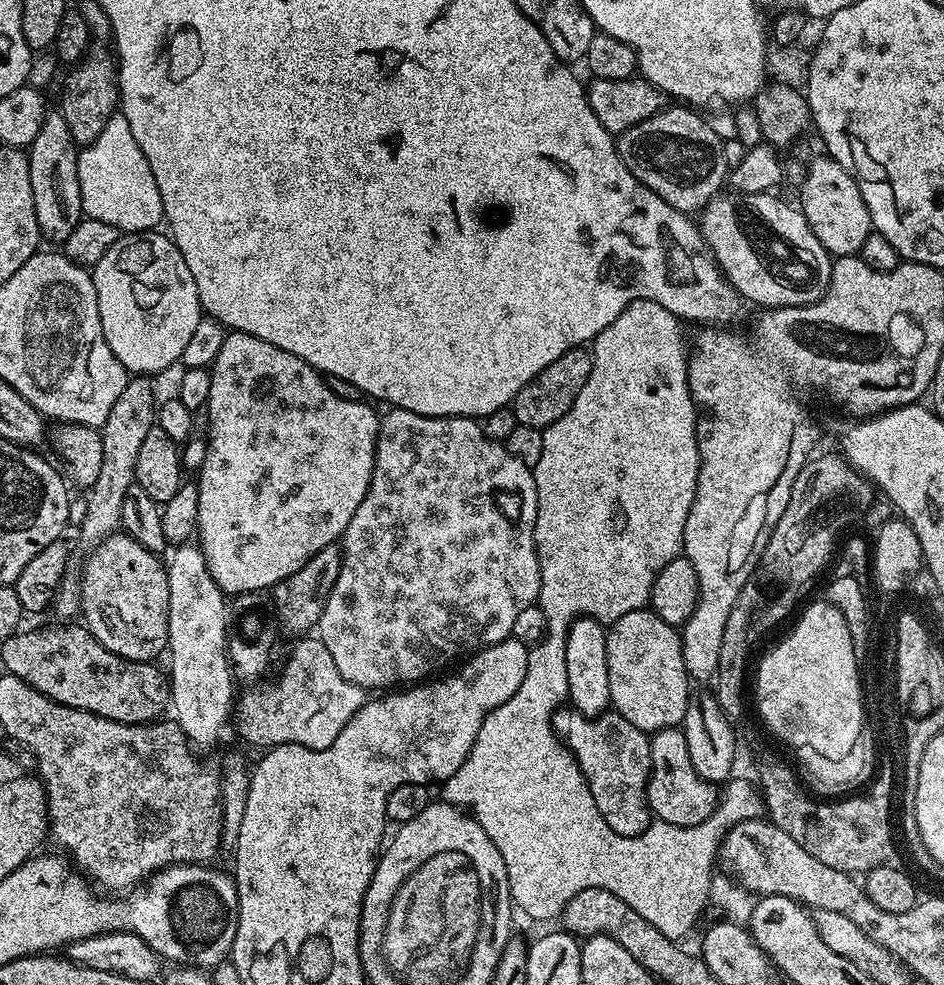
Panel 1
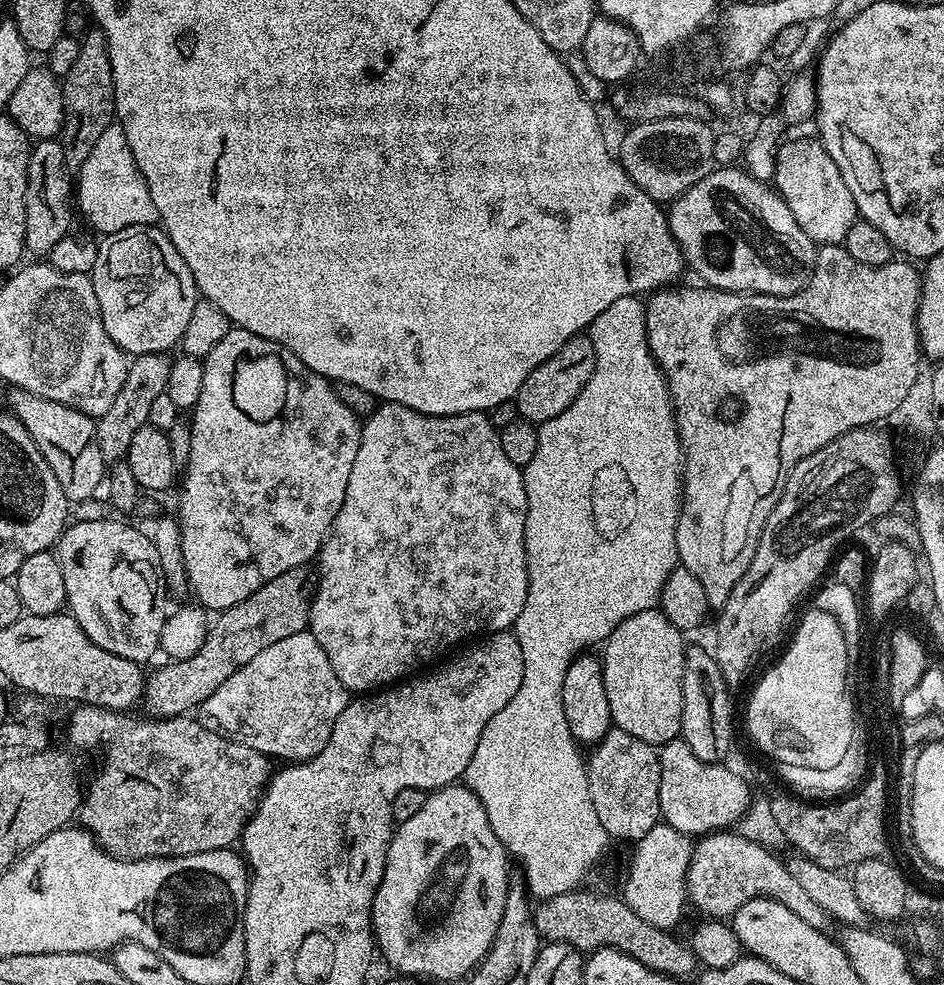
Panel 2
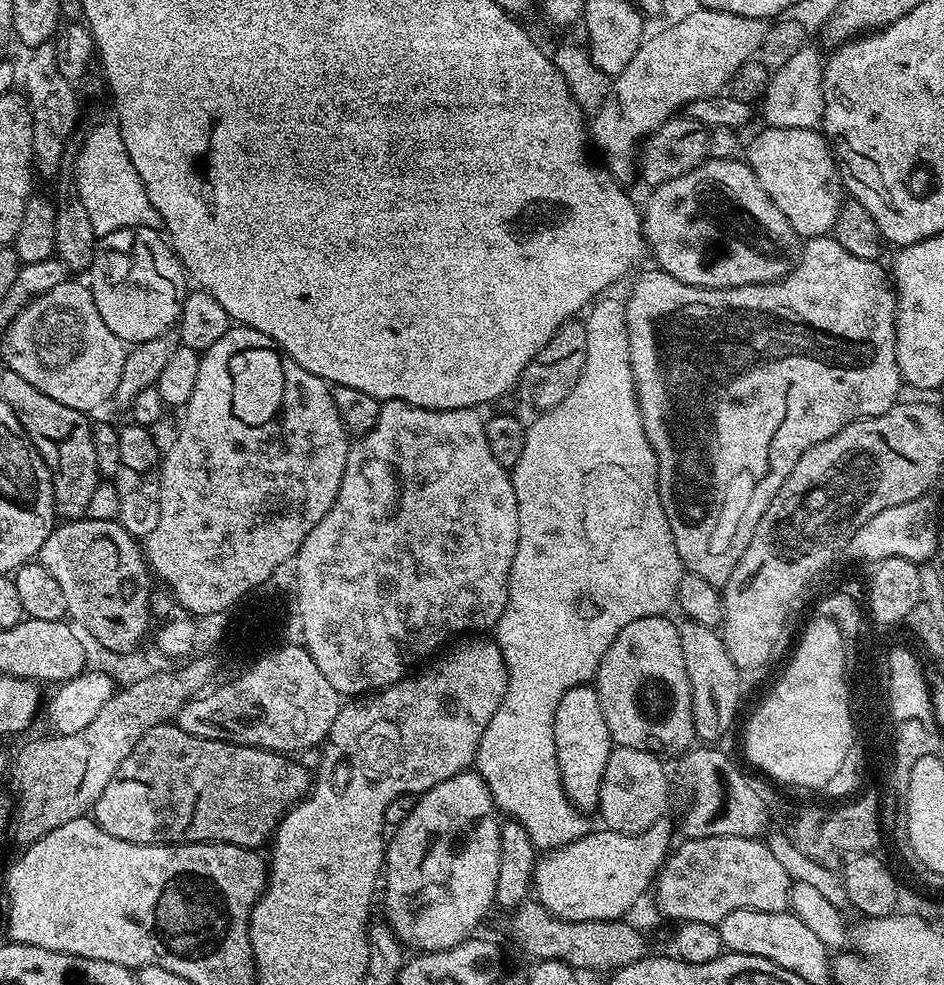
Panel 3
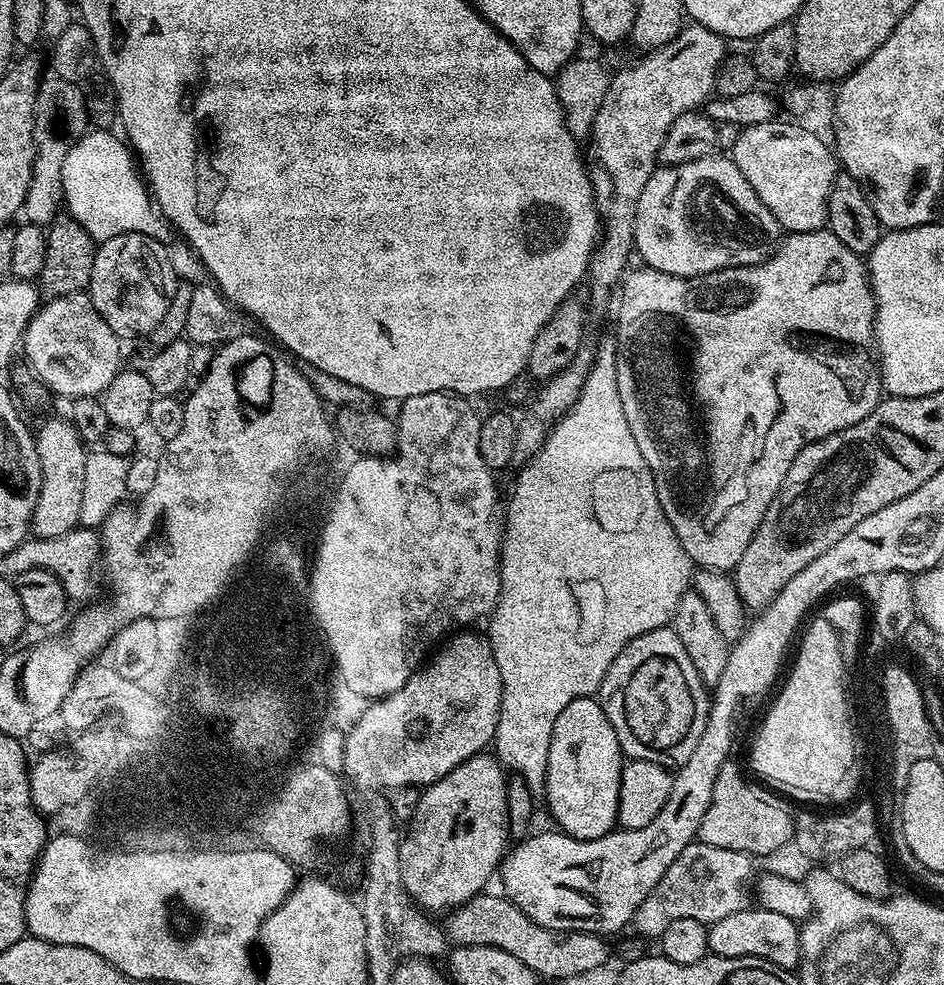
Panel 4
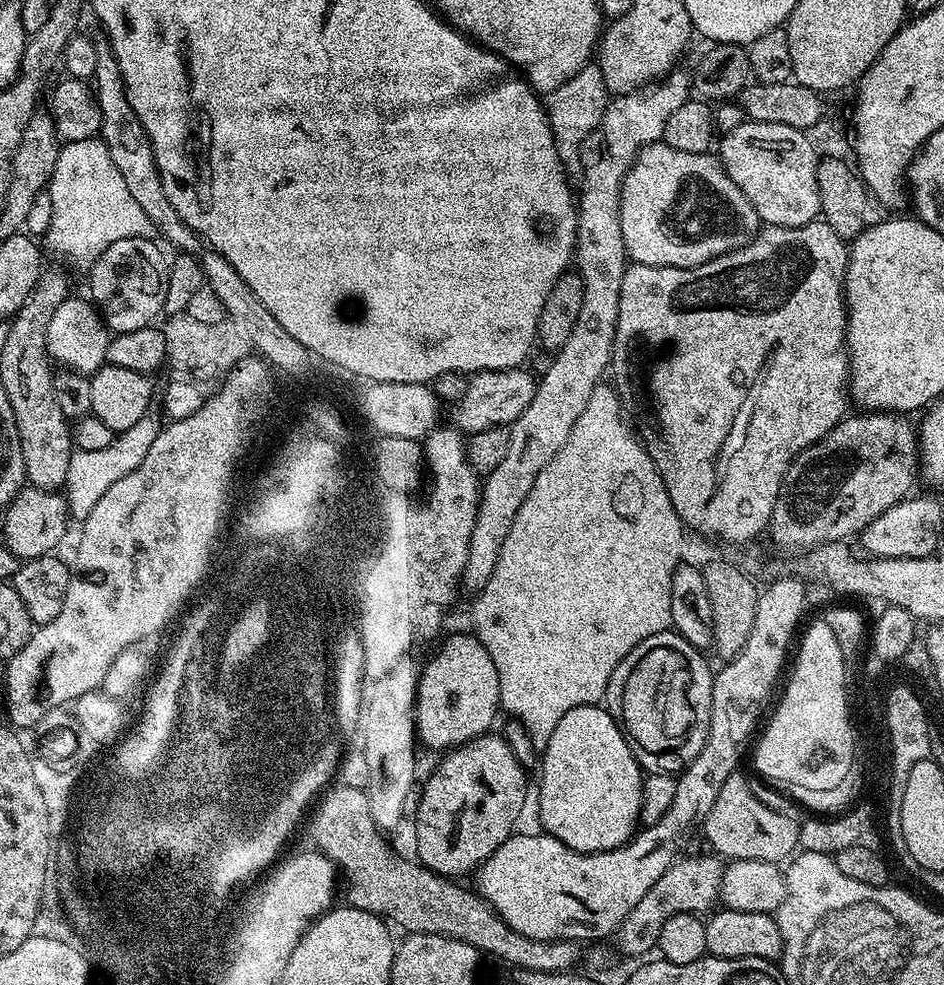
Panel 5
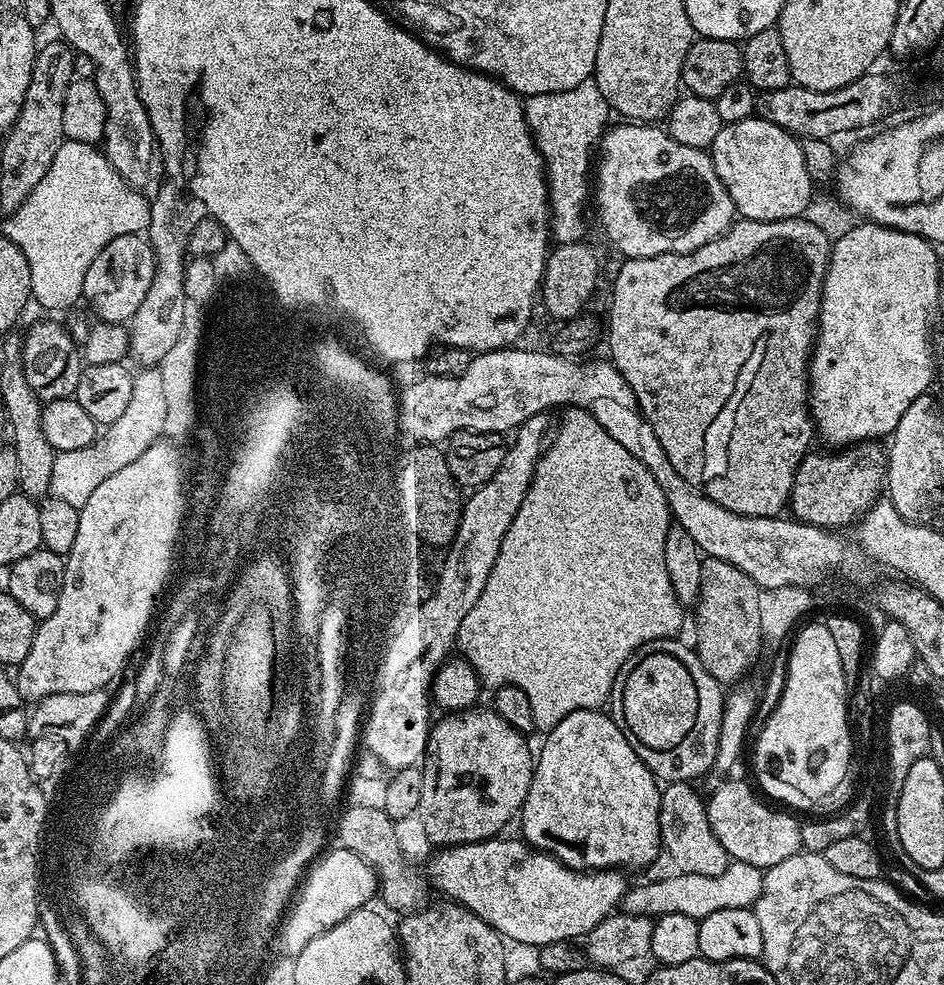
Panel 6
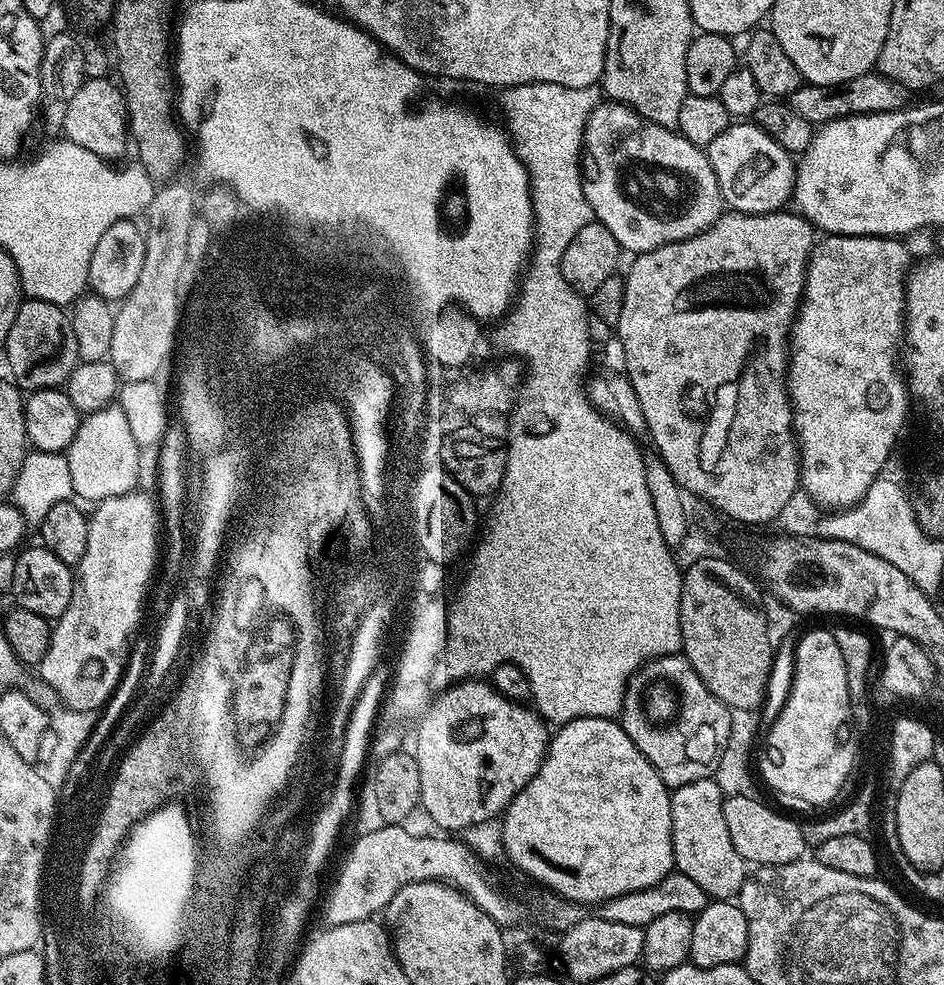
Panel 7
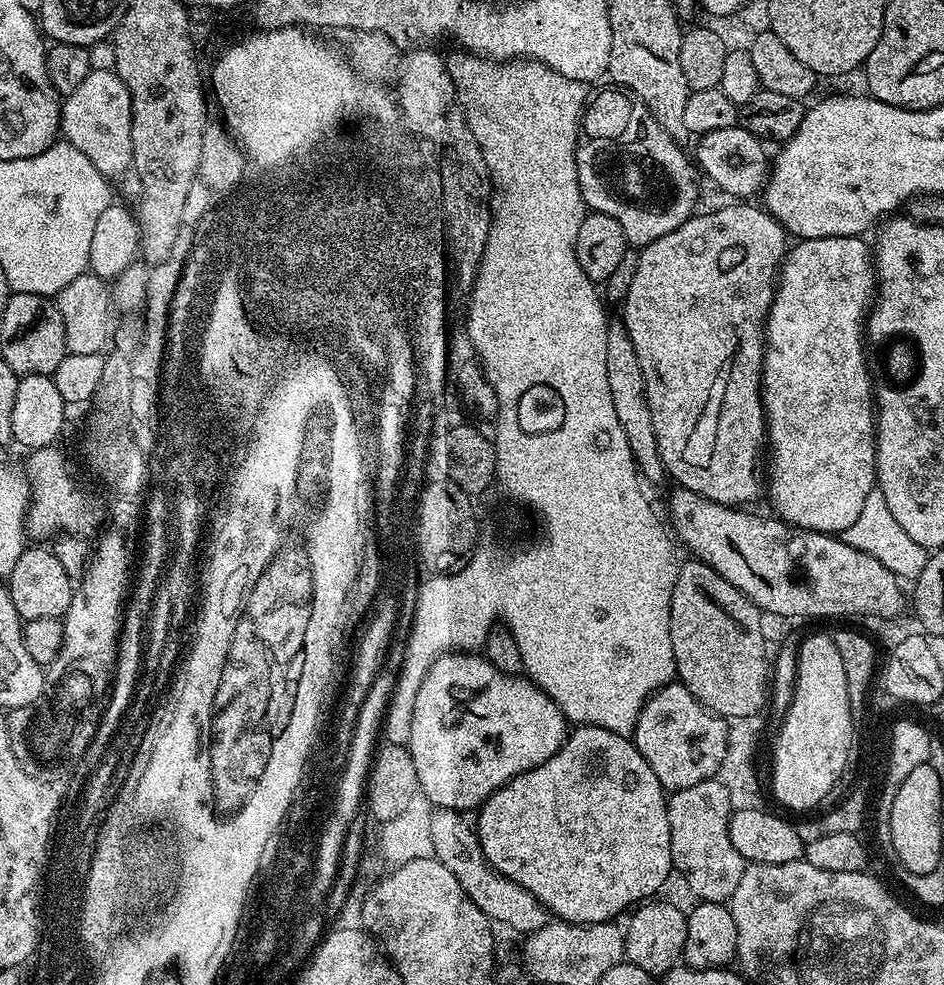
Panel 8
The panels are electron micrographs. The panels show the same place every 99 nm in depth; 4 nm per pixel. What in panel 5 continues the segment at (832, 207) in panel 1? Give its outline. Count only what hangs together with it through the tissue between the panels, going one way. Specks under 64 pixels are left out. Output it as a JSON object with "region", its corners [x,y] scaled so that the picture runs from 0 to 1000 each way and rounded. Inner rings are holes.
{"region":[[[798,122],[766,135],[761,153],[773,185],[794,201],[810,228],[840,231],[870,218],[867,195],[867,155],[849,131]]]}

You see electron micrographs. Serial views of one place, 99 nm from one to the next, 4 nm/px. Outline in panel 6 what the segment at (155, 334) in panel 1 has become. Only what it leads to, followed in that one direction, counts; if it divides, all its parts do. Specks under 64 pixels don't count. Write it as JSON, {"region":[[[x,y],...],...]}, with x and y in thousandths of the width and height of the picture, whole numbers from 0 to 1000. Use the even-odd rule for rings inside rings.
{"region":[[[133,238],[129,242],[121,242],[117,250],[95,266],[95,274],[91,274],[88,304],[103,317],[105,324],[112,329],[135,330],[141,319],[150,311],[150,303],[155,303],[155,294],[163,286],[165,277],[165,259],[161,249],[148,238]]]}

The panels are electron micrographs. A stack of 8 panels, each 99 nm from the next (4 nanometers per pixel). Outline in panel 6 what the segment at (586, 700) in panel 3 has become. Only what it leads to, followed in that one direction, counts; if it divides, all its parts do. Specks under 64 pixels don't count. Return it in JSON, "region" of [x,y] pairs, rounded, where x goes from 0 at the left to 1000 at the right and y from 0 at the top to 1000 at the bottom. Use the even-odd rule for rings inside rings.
{"region":[[[612,721],[608,725],[600,725],[591,737],[587,737],[575,748],[576,756],[570,759],[570,771],[567,773],[564,782],[564,793],[561,802],[557,806],[555,816],[549,825],[549,838],[551,837],[550,848],[556,857],[571,865],[579,865],[589,873],[594,873],[602,881],[609,885],[638,885],[641,883],[666,883],[665,881],[682,881],[695,873],[695,868],[700,868],[701,858],[699,856],[699,806],[700,797],[694,788],[691,787],[680,770],[672,765],[672,757],[663,753],[663,745],[653,735],[651,730],[640,721]]]}

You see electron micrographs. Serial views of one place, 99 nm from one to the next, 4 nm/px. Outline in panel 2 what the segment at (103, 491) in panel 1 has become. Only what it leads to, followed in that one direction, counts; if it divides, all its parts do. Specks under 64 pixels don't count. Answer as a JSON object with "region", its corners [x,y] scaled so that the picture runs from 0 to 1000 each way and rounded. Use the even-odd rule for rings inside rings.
{"region":[[[173,357],[144,361],[137,366],[132,388],[129,388],[129,393],[121,402],[112,420],[102,426],[104,457],[108,457],[110,468],[127,469],[135,464],[142,441],[157,429],[160,409],[168,400],[177,397],[181,366],[181,362]]]}

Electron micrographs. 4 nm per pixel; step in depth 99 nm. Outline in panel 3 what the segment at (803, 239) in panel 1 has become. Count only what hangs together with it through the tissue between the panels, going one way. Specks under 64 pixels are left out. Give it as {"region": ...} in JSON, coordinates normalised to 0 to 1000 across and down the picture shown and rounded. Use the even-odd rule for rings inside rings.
{"region":[[[751,160],[727,177],[722,177],[718,181],[710,181],[703,187],[694,188],[690,195],[691,200],[688,201],[686,208],[681,208],[680,211],[684,248],[689,253],[690,263],[692,260],[699,267],[696,268],[698,275],[710,278],[718,285],[730,287],[731,290],[748,292],[815,288],[821,284],[827,284],[829,280],[834,280],[843,271],[850,251],[850,242],[843,237],[841,229],[837,229],[837,225],[833,225],[833,217],[828,217],[828,213],[824,213],[824,209],[820,209],[820,205],[816,205],[816,197],[811,197],[811,193],[807,193],[803,181],[799,181],[799,173],[787,161],[756,162]]]}

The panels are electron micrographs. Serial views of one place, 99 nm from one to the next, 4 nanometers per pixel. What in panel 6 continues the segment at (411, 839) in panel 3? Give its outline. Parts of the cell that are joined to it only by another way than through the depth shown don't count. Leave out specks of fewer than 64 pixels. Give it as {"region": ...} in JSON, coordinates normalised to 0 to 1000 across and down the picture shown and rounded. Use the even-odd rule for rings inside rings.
{"region":[[[501,717],[495,721],[488,721],[478,725],[470,725],[466,732],[457,736],[453,745],[453,762],[447,773],[447,810],[445,811],[445,819],[443,821],[443,834],[449,840],[449,845],[453,848],[453,853],[458,859],[478,859],[480,857],[501,857],[507,853],[520,853],[529,850],[530,845],[538,836],[548,831],[552,818],[555,816],[557,806],[561,802],[561,794],[564,793],[564,782],[566,779],[566,763],[559,760],[556,744],[544,741],[544,737],[540,737],[540,733],[536,733],[523,721],[517,723],[510,717]]]}

